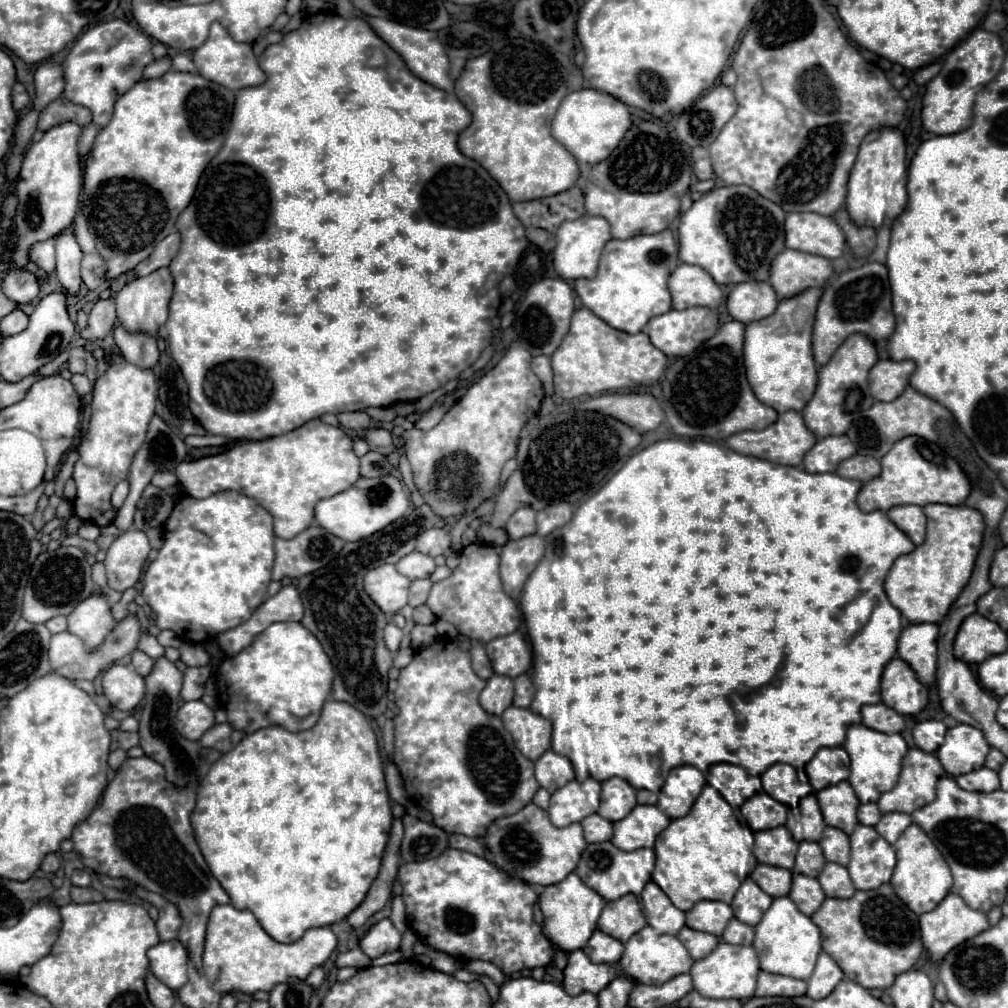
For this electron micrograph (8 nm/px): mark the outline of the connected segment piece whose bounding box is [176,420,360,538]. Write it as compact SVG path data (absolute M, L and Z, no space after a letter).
M310 420L302 428L296 428L294 432L288 432L282 436L266 438L262 442L242 442L216 456L182 462L176 468L176 476L182 484L182 488L186 490L186 494L196 500L208 498L208 496L224 492L224 490L236 490L236 492L242 492L244 496L254 498L268 512L272 508L274 534L278 538L294 538L298 532L306 530L314 522L314 506L318 500L330 498L330 496L350 488L360 478L358 466L360 466L360 462L352 450L352 438L344 430L340 430L336 426L328 426L320 420Z

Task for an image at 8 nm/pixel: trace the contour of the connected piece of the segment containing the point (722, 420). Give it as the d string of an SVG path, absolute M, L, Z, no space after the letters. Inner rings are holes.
M730 320L720 326L720 330L704 342L692 354L678 358L666 372L662 380L662 398L666 420L674 434L698 438L708 436L716 442L744 432L762 430L776 422L778 414L762 404L746 380L744 360L742 360L742 332L746 326L738 320Z

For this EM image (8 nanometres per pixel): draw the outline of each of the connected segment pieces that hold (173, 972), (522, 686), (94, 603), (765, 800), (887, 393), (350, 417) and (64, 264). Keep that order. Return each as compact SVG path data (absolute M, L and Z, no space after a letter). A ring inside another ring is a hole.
M168 940L152 946L148 950L148 960L154 976L162 980L168 988L178 990L188 982L188 954L178 940Z
M522 674L522 676L518 676L516 680L514 680L514 706L518 706L518 708L528 708L530 706L530 702L532 702L532 698L534 698L534 686L532 686L532 680L526 676L526 674Z
M90 596L84 602L80 602L74 612L68 616L68 632L78 636L90 652L106 640L110 634L110 628L114 628L114 618L110 614L108 600L102 596Z
M766 792L754 794L750 800L746 800L740 812L752 830L768 830L782 826L786 824L786 816L788 816L788 808L778 800L770 798Z
M878 360L870 370L870 394L874 400L890 402L896 400L908 386L908 380L914 372L914 362L894 362Z
M344 412L336 416L342 428L350 430L366 430L372 424L372 418L366 412Z
M74 232L58 234L56 236L56 276L68 294L76 294L82 284L80 262L82 262L82 248L76 242Z

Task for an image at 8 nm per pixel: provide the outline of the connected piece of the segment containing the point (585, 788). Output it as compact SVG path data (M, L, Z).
M588 778L586 782L572 780L552 794L548 814L552 824L562 828L594 814L598 810L598 804L600 804L598 780L594 778Z

